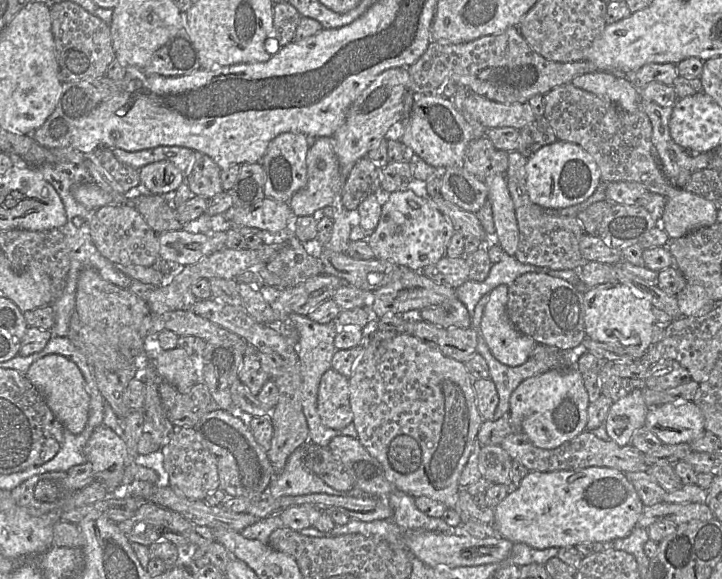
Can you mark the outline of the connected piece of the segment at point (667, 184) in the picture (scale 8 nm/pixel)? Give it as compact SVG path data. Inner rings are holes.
M571 83L553 88L543 95L543 98L544 117L549 121L558 140L576 143L591 154L600 169L602 182L632 181L642 184L651 193L660 194L666 198L673 195L675 186L660 170L660 161L652 143L652 125L642 109L626 112L611 101L575 87Z

